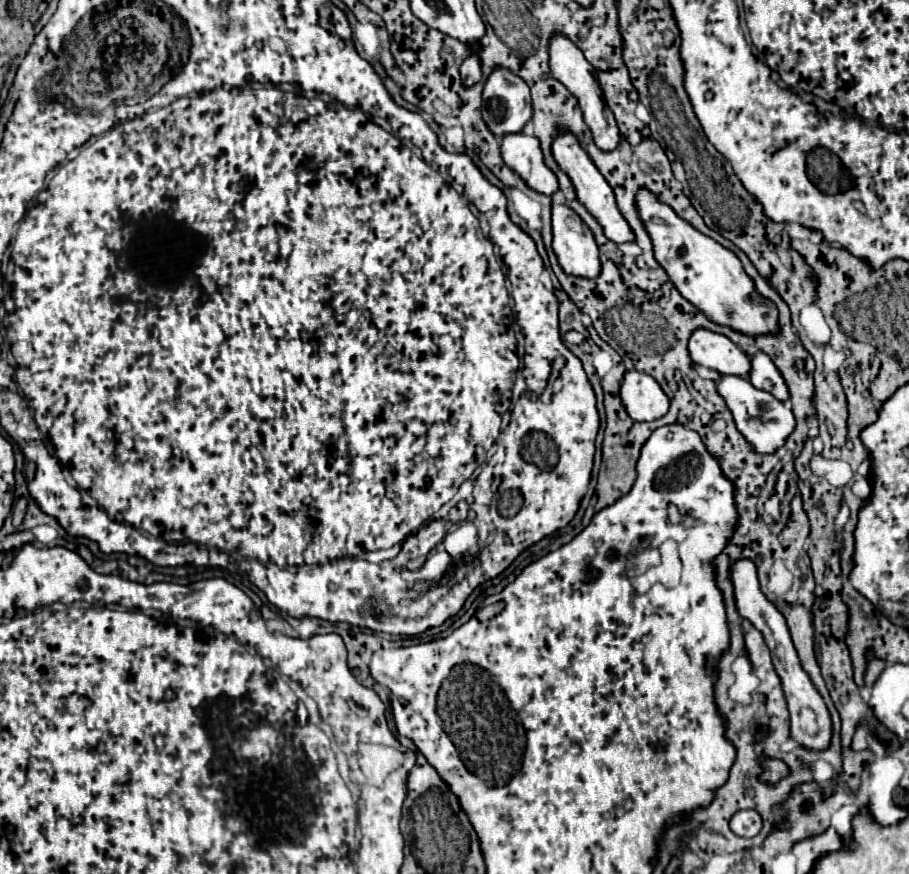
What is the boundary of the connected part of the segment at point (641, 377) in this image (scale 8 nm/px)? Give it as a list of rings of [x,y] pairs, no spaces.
[[[627,371],[621,383],[621,401],[635,421],[655,421],[669,411],[669,397],[647,373]]]

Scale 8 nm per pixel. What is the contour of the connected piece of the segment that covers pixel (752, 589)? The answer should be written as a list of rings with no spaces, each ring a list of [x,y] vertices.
[[[741,559],[741,563],[737,563],[737,567],[733,567],[731,579],[733,579],[733,585],[735,585],[735,599],[737,599],[737,609],[739,609],[741,617],[749,619],[755,625],[755,629],[763,633],[765,643],[767,643],[771,657],[773,657],[775,671],[783,681],[783,691],[785,691],[785,697],[787,697],[789,713],[791,713],[791,739],[797,745],[807,747],[811,751],[825,751],[831,745],[831,735],[833,735],[831,715],[829,715],[829,711],[823,703],[823,697],[813,687],[809,675],[803,671],[803,667],[797,659],[797,651],[793,647],[789,627],[787,627],[783,613],[761,593],[757,569],[749,559]]]

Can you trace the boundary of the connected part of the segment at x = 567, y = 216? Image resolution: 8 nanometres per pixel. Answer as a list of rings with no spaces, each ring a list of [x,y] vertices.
[[[553,205],[553,251],[565,273],[595,279],[601,273],[599,247],[581,217],[567,205]]]

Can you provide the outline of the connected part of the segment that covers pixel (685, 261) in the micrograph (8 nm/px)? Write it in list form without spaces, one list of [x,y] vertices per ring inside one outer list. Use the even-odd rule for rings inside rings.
[[[641,189],[637,193],[637,209],[647,233],[651,235],[655,259],[667,271],[679,293],[691,301],[707,319],[749,337],[777,335],[781,331],[775,303],[763,299],[757,293],[753,279],[745,273],[733,251],[693,229],[669,205],[659,203],[651,191]]]

